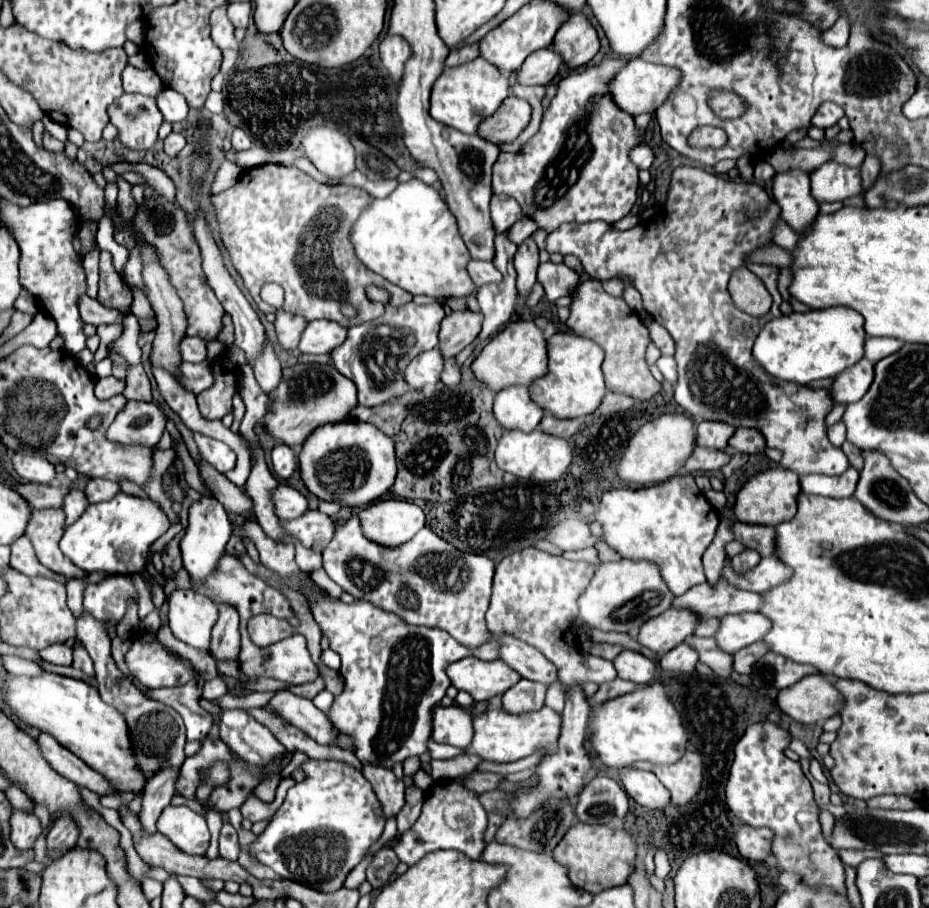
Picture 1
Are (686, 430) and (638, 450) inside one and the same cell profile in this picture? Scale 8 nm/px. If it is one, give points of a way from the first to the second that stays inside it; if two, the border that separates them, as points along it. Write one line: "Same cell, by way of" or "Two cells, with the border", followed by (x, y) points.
Same cell, by way of (660, 436)

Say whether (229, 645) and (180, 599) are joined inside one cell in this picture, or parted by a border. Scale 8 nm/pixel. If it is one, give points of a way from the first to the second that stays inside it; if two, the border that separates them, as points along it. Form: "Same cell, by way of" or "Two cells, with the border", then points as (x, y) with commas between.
Two cells, with the border (209, 652), (211, 646), (211, 633), (214, 629), (215, 623), (217, 623), (219, 618), (218, 606)

